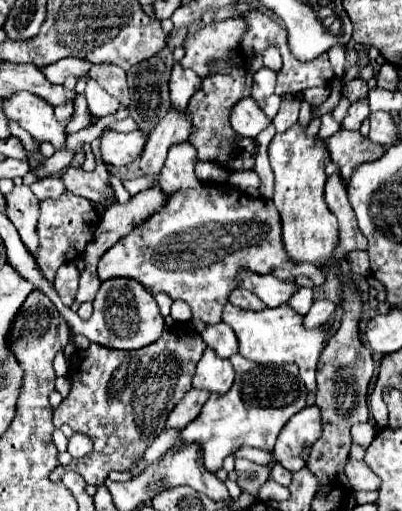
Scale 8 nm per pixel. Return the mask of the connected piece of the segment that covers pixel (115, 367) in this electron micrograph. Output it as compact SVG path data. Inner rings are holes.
M166 329L156 343L138 349L136 353L116 353L116 349L104 349L96 343L90 343L88 349L76 349L68 367L72 389L62 405L54 411L54 425L60 427L62 423L68 423L74 433L88 435L94 441L94 451L80 461L72 461L66 469L80 473L86 483L96 487L104 485L110 471L130 471L150 443L166 429L168 415L192 387L192 373L204 349L206 345L194 329Z

